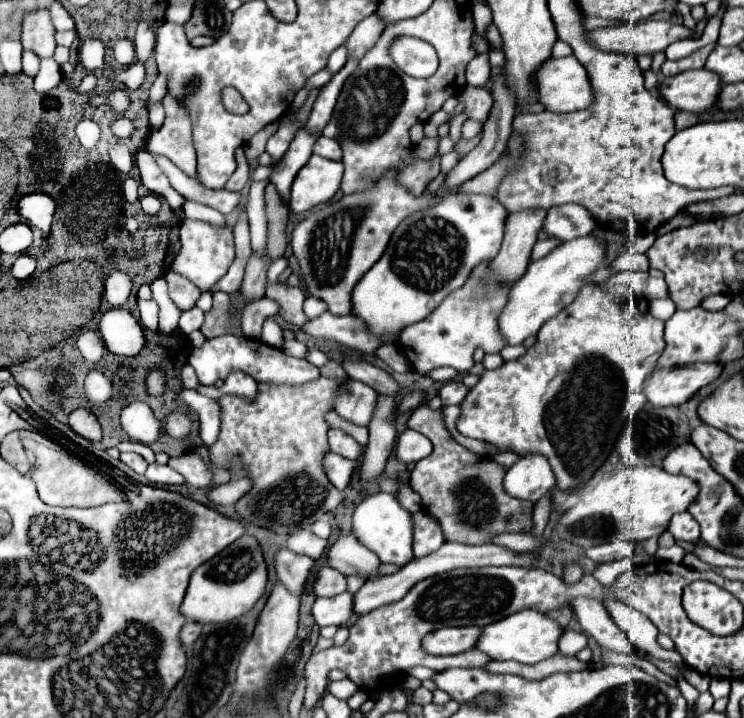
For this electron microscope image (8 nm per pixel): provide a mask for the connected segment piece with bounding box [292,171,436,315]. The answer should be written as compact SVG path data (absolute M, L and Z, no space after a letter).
M388 171L374 189L344 195L332 205L312 211L300 221L292 233L292 249L300 263L300 277L304 279L308 295L320 297L328 303L334 315L352 313L352 291L364 273L382 257L392 231L414 211L436 203L436 197L412 197L396 183L394 171Z

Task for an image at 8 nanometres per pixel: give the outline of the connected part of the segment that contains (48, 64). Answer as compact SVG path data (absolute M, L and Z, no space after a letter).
M42 59L40 73L34 77L34 91L46 93L62 83L62 69L54 59Z

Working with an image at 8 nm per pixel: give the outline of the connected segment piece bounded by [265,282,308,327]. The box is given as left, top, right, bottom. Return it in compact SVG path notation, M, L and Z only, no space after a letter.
M267 282L265 296L280 303L280 315L284 317L284 321L297 327L308 321L308 317L302 311L306 299L306 291L302 287L284 287L279 282L274 284Z

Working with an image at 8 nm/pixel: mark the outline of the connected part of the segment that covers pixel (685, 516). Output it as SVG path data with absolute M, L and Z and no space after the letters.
M680 513L680 515L672 515L672 523L668 525L668 533L674 539L682 539L682 541L696 541L700 539L700 527L698 523L692 519L690 513Z

